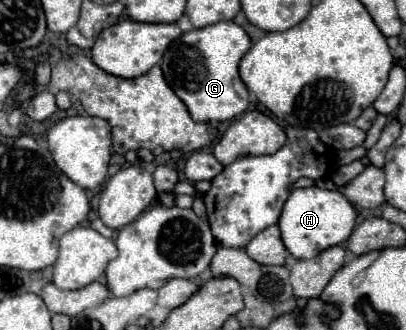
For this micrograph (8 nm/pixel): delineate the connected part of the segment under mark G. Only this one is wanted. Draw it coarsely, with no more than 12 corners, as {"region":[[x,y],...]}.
{"region":[[233,20],[175,38],[161,70],[197,122],[249,106]]}

